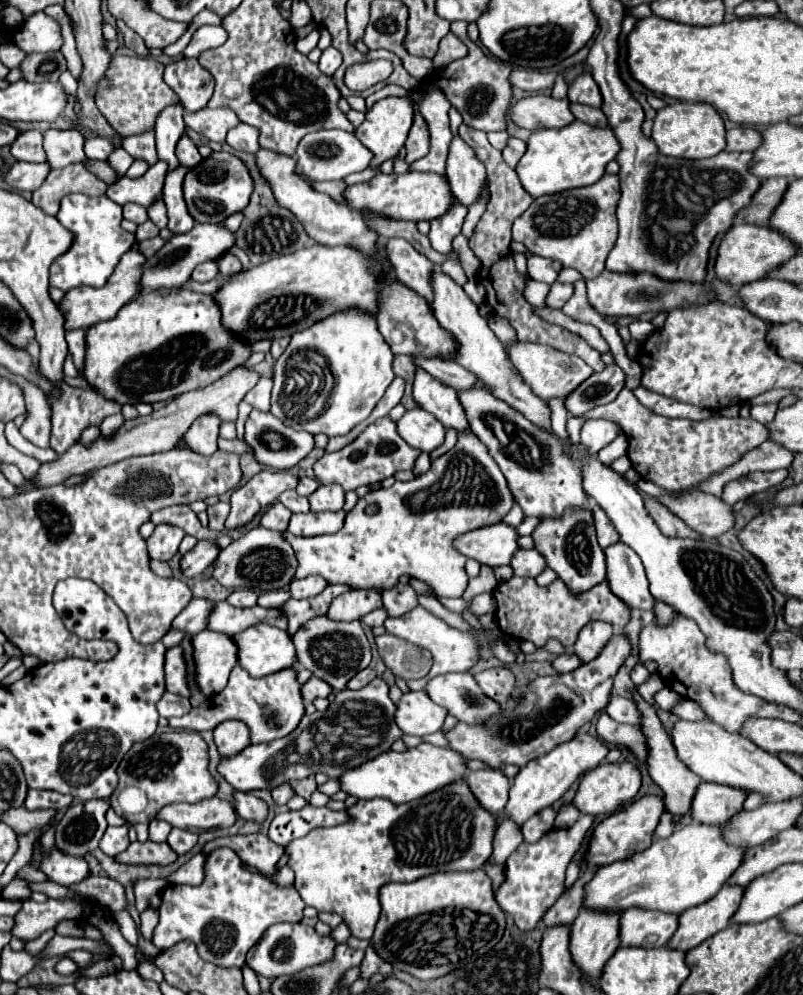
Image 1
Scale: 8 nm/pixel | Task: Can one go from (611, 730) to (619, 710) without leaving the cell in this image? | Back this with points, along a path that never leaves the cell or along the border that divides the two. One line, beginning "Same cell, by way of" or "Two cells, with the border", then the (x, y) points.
Two cells, with the border (605, 711), (607, 712), (607, 715), (611, 717), (611, 719), (614, 719), (619, 723), (638, 726)

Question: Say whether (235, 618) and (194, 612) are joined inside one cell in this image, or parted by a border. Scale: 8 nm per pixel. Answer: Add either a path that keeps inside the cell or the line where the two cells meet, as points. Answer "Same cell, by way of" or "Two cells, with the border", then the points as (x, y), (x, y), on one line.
Two cells, with the border (206, 630), (207, 621), (210, 619), (210, 610), (214, 607), (214, 604)

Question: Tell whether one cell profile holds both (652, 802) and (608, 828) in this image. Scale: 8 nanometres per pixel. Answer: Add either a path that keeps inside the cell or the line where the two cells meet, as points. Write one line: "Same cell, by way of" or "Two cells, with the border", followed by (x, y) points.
Same cell, by way of (625, 829)

